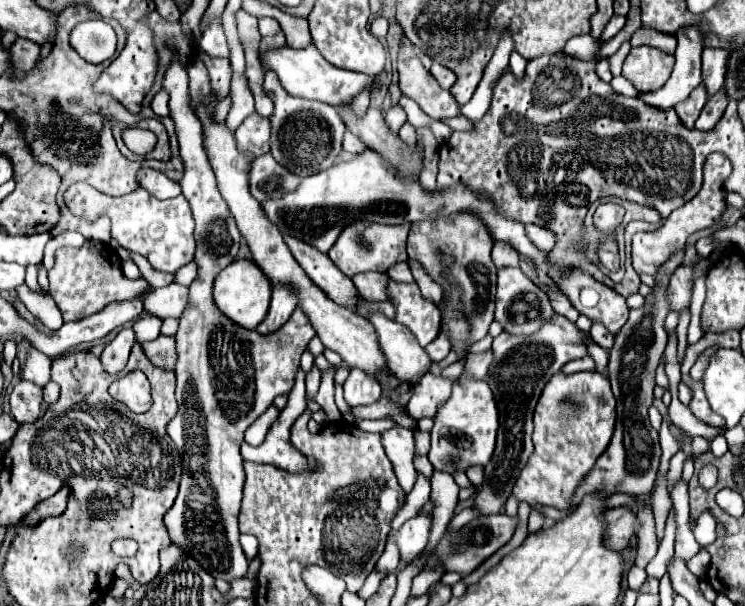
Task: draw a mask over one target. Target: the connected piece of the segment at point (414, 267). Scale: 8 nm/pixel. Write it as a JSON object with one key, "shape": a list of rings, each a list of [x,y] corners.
{"shape":[[[408,259],[410,270],[414,280],[420,287],[420,291],[426,299],[431,300],[435,304],[439,304],[443,297],[443,290],[425,271],[423,266],[416,260]]]}

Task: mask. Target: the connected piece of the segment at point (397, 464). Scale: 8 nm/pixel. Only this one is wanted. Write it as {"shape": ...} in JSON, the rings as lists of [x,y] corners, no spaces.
{"shape":[[[403,428],[385,430],[381,432],[381,442],[389,460],[393,462],[403,492],[409,494],[417,480],[417,470],[413,468],[413,446],[415,446],[413,430],[403,430]]]}

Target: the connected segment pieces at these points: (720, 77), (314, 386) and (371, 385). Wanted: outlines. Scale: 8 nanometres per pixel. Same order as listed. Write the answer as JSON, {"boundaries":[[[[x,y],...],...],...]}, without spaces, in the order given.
{"boundaries":[[[[705,48],[703,50],[703,84],[709,96],[717,94],[723,88],[727,56],[729,56],[729,50],[725,48]]],[[[313,366],[313,370],[307,374],[307,402],[311,402],[319,390],[319,382],[321,382],[321,372],[319,368]]],[[[351,368],[349,378],[343,384],[345,390],[345,402],[355,408],[355,406],[365,406],[365,404],[373,404],[381,398],[381,384],[369,376],[365,370],[357,370]]]]}

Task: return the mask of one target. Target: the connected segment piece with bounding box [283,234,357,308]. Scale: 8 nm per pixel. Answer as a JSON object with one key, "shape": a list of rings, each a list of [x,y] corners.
{"shape":[[[283,234],[289,250],[293,252],[295,260],[301,264],[301,268],[307,272],[307,276],[337,304],[353,308],[357,302],[357,290],[345,274],[339,272],[339,268],[333,264],[333,260],[317,252],[317,248],[305,244],[303,240],[295,240],[289,234]]]}

